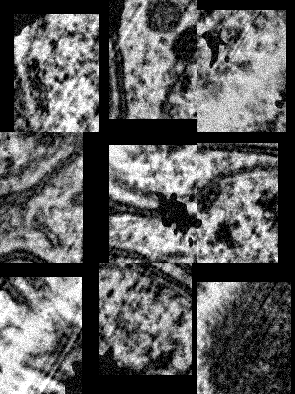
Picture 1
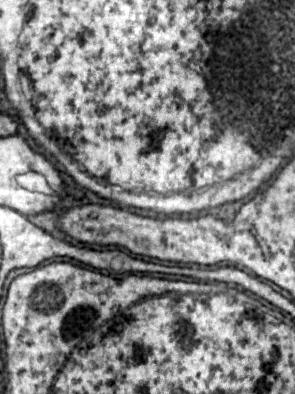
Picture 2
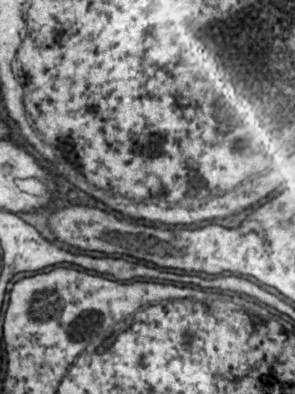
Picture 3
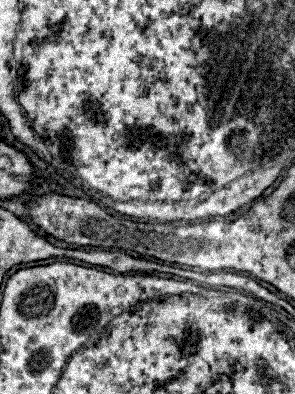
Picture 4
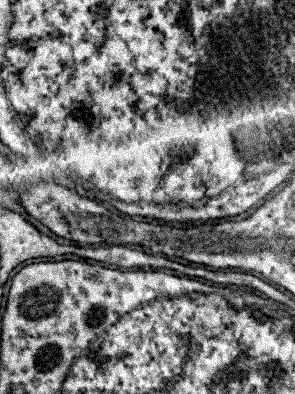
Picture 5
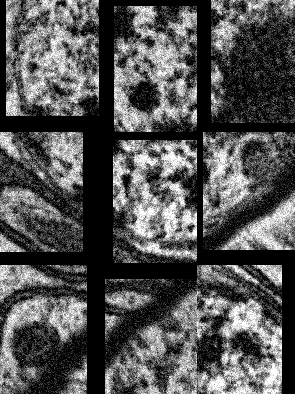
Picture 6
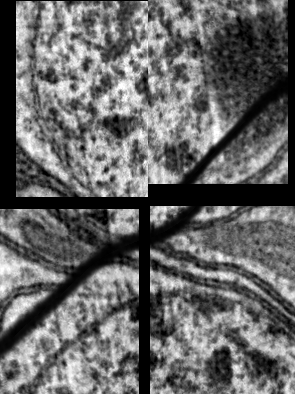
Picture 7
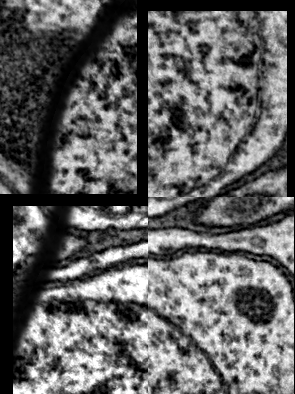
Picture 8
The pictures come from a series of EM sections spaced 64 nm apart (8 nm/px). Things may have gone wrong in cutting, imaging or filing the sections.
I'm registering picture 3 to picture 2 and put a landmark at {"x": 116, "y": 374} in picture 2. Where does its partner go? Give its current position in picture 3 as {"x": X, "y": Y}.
{"x": 120, "y": 380}

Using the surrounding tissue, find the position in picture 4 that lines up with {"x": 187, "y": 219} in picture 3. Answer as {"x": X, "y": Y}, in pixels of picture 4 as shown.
{"x": 183, "y": 213}

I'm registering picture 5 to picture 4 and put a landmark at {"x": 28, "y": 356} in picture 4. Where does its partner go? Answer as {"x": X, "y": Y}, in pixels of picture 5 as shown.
{"x": 35, "y": 354}

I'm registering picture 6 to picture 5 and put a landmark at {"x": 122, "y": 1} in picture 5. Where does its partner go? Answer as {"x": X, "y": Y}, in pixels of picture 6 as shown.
{"x": 144, "y": 17}

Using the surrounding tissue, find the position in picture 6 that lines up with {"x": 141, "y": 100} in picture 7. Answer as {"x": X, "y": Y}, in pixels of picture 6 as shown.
{"x": 136, "y": 112}

